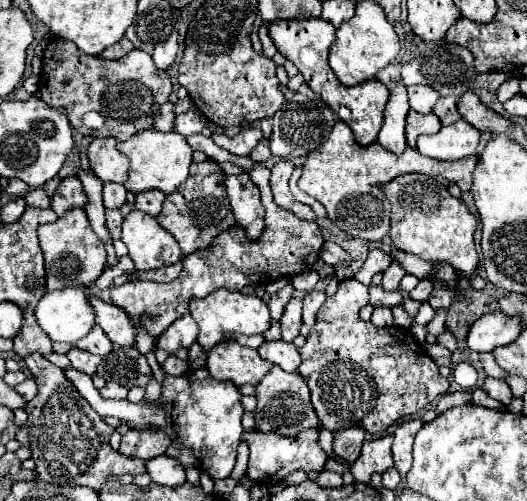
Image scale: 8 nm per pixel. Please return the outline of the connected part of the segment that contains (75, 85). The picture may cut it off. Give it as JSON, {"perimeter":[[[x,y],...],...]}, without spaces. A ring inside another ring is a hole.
{"perimeter":[[[51,38],[47,48],[45,48],[45,54],[43,54],[43,70],[41,70],[39,92],[41,92],[41,100],[45,100],[47,104],[51,104],[55,108],[65,108],[71,126],[75,130],[79,130],[81,134],[87,134],[87,136],[93,136],[93,138],[115,136],[117,140],[123,142],[123,140],[129,140],[133,134],[153,126],[155,114],[159,112],[159,108],[165,102],[169,102],[169,94],[173,92],[173,84],[171,84],[171,76],[165,70],[159,70],[153,64],[153,58],[143,50],[133,50],[119,60],[105,60],[105,58],[99,58],[99,56],[87,56],[69,40]],[[91,110],[95,110],[103,116],[103,128],[101,130],[87,130],[83,126],[81,118],[83,118],[83,114],[87,114]]]}

